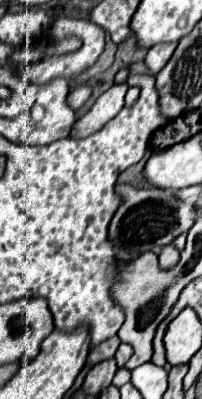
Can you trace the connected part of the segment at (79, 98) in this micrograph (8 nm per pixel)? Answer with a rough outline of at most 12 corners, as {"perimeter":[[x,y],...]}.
{"perimeter":[[80,84],[70,90],[66,104],[78,110],[90,98],[92,88]]}

